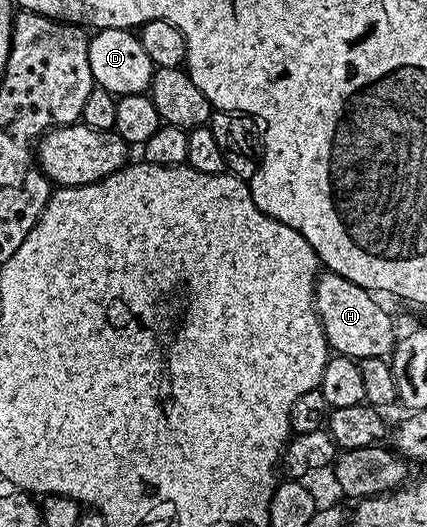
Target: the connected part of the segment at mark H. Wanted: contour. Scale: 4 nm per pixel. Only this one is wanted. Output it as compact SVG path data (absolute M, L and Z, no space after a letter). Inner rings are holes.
M330 271L320 272L315 282L315 310L327 336L332 354L354 357L364 361L370 357L390 358L395 347L395 321L383 310L383 305L372 290Z

